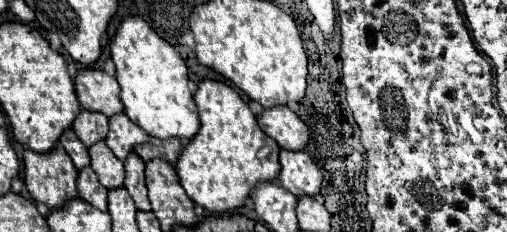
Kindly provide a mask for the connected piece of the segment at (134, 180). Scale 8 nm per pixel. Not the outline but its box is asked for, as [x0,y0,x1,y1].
[125,154,151,212]

